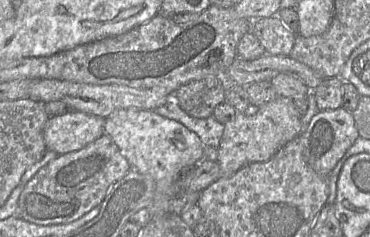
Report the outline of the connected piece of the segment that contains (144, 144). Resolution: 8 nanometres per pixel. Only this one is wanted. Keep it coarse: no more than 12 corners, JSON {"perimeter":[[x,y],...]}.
{"perimeter":[[154,110],[105,118],[131,168],[154,179],[150,220],[204,160],[199,136]]}

